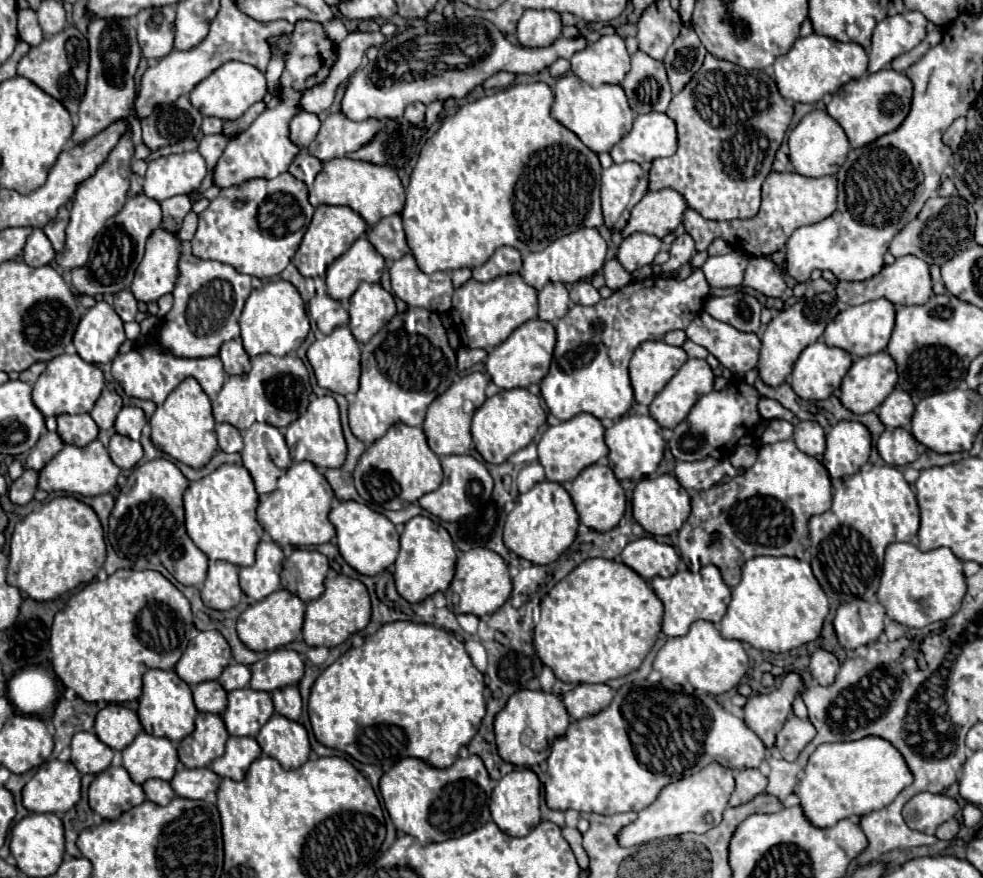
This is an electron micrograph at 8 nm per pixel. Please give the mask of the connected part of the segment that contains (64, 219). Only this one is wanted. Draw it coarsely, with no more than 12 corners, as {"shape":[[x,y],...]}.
{"shape":[[61,207],[57,217],[43,229],[55,251],[65,245],[69,211]]}

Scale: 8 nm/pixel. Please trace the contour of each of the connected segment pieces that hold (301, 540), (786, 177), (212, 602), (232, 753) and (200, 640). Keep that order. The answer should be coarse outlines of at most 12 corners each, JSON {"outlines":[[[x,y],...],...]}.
{"outlines":[[[309,461],[293,463],[257,507],[285,547],[335,537],[333,489]],[[771,171],[753,219],[681,225],[707,251],[725,239],[751,257],[783,249],[795,229],[829,217],[835,177]],[[209,561],[201,599],[217,611],[241,601],[237,567]],[[229,737],[211,763],[219,777],[241,781],[261,755],[253,737]],[[201,631],[175,665],[197,685],[217,679],[231,661],[219,631]]]}

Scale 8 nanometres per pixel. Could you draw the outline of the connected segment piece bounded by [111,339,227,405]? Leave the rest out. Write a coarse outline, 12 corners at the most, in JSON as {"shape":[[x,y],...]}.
{"shape":[[153,339],[113,359],[123,391],[157,405],[187,377],[209,399],[225,383],[219,357],[177,359]]}

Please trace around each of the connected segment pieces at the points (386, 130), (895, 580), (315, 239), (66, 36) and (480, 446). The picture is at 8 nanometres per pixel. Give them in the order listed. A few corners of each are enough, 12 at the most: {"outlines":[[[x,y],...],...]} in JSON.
{"outlines":[[[387,119],[349,153],[373,165],[405,169],[419,155],[425,127]],[[887,547],[877,599],[903,627],[949,619],[965,591],[951,549]],[[319,205],[293,257],[305,277],[367,231],[349,207]],[[73,25],[45,37],[17,75],[77,115],[89,45]],[[527,389],[499,391],[473,414],[475,449],[503,463],[547,413]]]}

